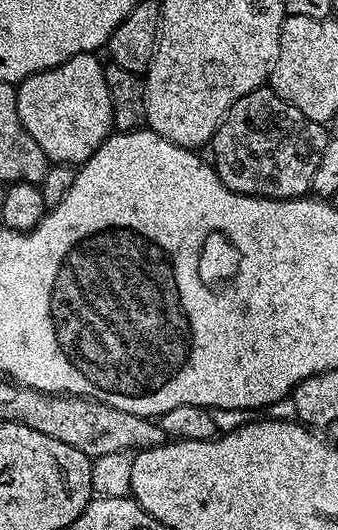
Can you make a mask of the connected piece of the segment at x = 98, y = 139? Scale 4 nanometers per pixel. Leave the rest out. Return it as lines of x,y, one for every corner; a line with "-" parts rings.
80,52
67,58
67,62
59,66
31,74
16,85
16,90
19,122
23,122
27,134
31,134
35,142
39,142
39,150
43,150
46,158
54,164
86,164
114,131
111,94
107,94
105,66
95,60
92,52

